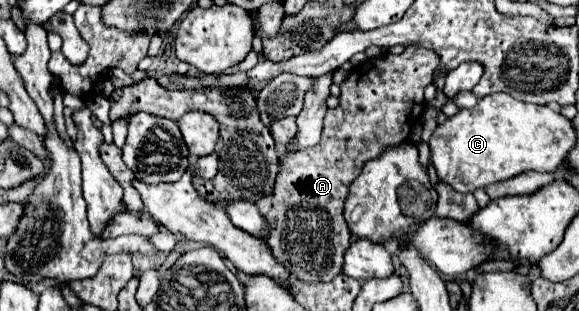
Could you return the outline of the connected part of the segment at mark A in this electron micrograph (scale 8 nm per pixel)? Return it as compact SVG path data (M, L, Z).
M407 46L399 56L381 54L377 58L369 58L367 62L355 66L351 76L343 80L339 106L327 110L323 122L321 142L313 148L287 154L281 158L281 168L275 180L273 190L273 208L265 216L271 224L271 232L267 236L267 244L273 250L273 256L285 264L293 276L303 282L329 282L341 272L343 252L351 244L349 224L341 216L345 206L345 196L349 194L349 184L361 174L361 168L367 160L373 160L387 146L397 146L407 140L411 128L421 120L425 102L423 90L433 82L433 72L437 68L437 54L421 48Z

